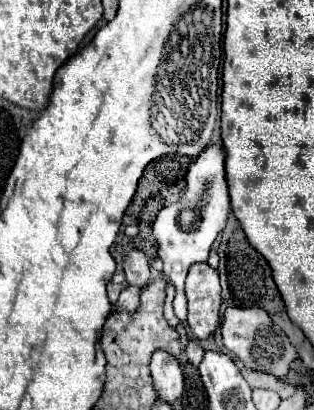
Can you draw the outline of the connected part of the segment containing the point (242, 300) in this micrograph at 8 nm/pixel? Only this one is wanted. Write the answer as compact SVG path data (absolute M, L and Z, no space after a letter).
M236 230L228 242L226 248L226 268L228 268L228 286L230 286L230 294L236 306L242 308L250 308L250 306L258 306L264 308L270 316L274 316L276 312L284 310L284 302L280 298L280 292L272 280L272 270L268 266L268 262L264 260L262 254L258 254L246 240L242 230Z

